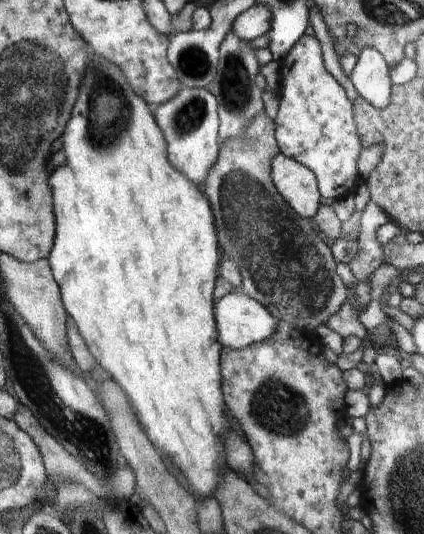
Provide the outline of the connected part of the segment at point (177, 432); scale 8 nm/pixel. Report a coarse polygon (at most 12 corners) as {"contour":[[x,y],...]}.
{"contour":[[91,55],[47,260],[96,365],[212,502],[208,199]]}

